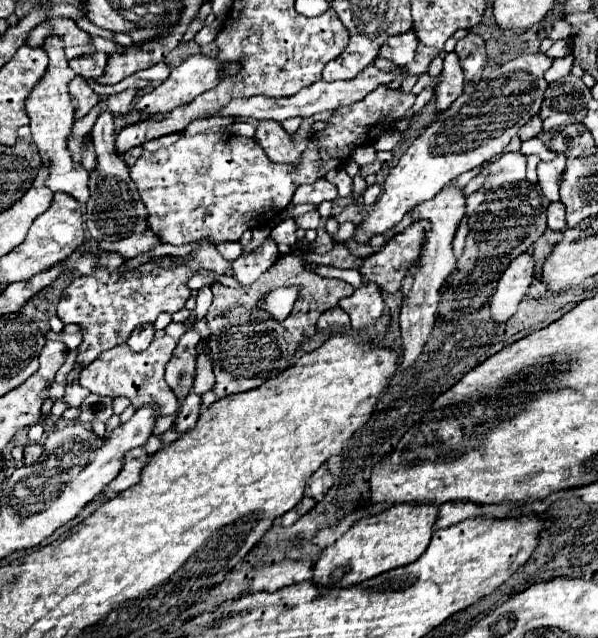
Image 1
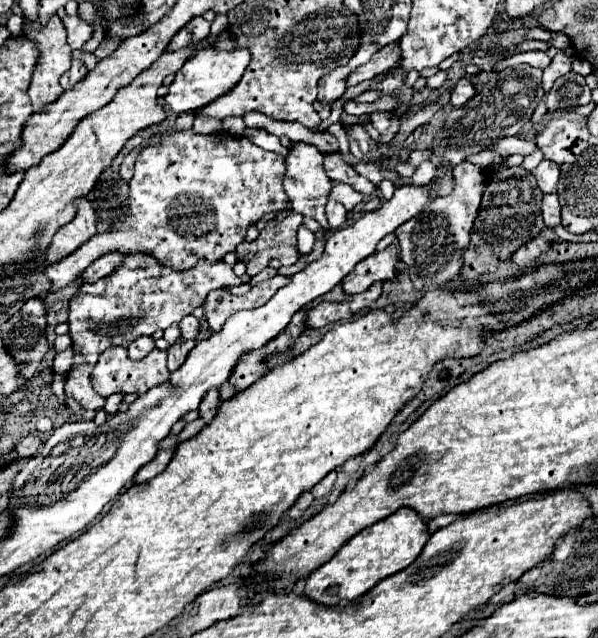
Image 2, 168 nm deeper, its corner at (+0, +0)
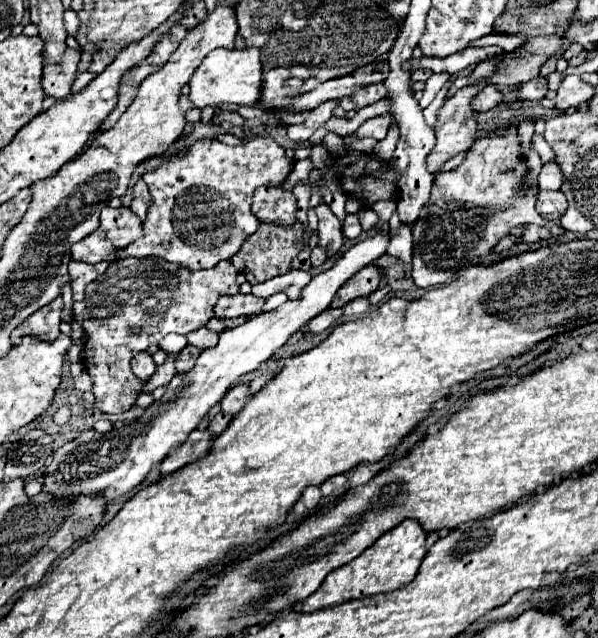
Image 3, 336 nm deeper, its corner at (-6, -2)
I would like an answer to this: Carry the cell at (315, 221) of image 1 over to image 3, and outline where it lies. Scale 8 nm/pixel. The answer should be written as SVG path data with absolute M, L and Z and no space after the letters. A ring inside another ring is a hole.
M295 221L289 227L283 227L277 223L263 223L251 237L247 237L247 241L241 245L239 253L235 253L235 257L231 257L231 263L235 265L235 269L239 273L245 273L245 277L251 285L257 285L267 279L273 279L277 275L283 275L289 271L289 263L293 261L293 257L303 249L305 229L306 227L301 221Z

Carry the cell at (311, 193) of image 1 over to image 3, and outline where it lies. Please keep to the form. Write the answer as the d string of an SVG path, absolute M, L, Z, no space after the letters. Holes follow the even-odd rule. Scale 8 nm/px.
M377 201L371 205L371 209L379 215L381 221L389 221L391 213L395 211L395 201Z

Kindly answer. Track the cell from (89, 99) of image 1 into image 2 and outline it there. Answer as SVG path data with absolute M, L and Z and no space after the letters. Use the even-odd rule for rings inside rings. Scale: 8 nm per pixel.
M73 59L69 71L65 71L65 75L60 79L61 87L63 87L63 89L69 89L69 87L73 87L75 83L79 83L85 75L87 75L85 63L81 63L79 59Z

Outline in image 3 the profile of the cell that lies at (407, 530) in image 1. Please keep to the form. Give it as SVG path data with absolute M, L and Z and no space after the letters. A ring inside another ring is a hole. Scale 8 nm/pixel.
M405 519L395 529L383 533L371 547L367 547L351 563L331 571L321 587L303 601L303 613L313 613L325 607L335 607L345 601L375 597L377 593L391 593L413 581L425 553L425 529L415 519Z

